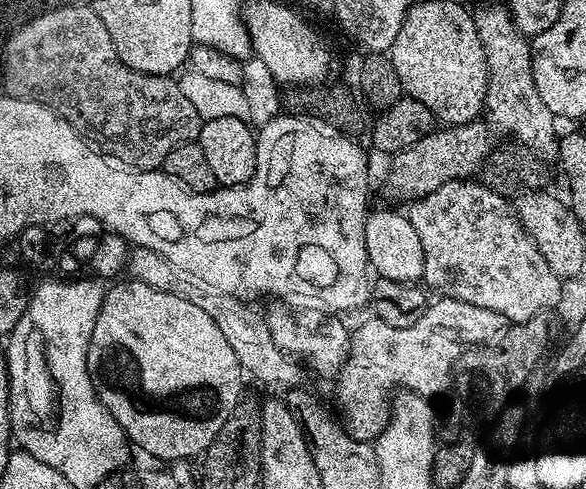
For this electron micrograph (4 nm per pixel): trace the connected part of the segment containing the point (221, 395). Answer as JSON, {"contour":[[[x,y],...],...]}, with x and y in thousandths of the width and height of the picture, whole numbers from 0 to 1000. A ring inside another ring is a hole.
{"contour":[[[198,575],[198,585],[177,599],[155,701],[148,706],[148,759],[162,808],[218,898],[254,935],[278,945],[338,939],[363,908],[377,871],[410,822],[418,763],[382,681],[355,640],[312,613],[309,603],[288,603],[237,575],[215,575]]]}

